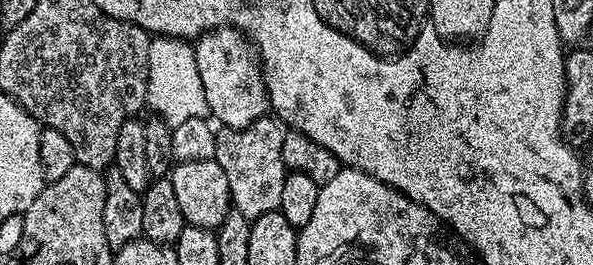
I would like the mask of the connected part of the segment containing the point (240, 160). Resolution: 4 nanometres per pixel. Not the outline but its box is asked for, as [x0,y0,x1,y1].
[213,115,287,222]

